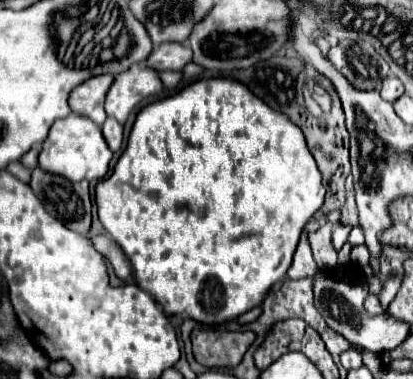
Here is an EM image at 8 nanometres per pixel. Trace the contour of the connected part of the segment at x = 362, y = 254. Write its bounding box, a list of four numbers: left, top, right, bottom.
[351,246,369,266]

